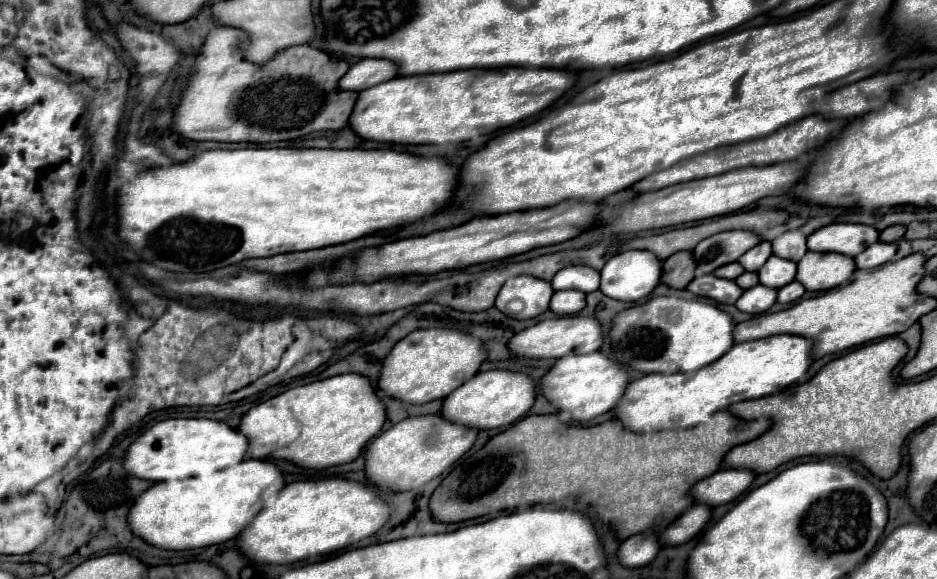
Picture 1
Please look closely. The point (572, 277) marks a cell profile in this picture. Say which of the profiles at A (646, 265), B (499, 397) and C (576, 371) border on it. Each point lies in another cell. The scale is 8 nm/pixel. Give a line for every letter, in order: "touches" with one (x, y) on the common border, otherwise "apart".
A: touches (600, 280)
B: apart
C: apart

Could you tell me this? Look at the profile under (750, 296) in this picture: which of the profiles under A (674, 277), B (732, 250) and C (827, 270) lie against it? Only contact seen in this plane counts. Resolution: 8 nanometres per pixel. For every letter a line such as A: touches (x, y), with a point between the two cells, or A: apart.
A: apart
B: apart
C: apart

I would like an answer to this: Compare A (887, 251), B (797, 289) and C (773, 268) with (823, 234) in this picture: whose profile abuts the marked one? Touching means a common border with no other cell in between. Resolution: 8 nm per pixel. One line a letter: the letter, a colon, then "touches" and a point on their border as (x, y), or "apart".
A: touches (865, 249)
B: apart
C: apart

